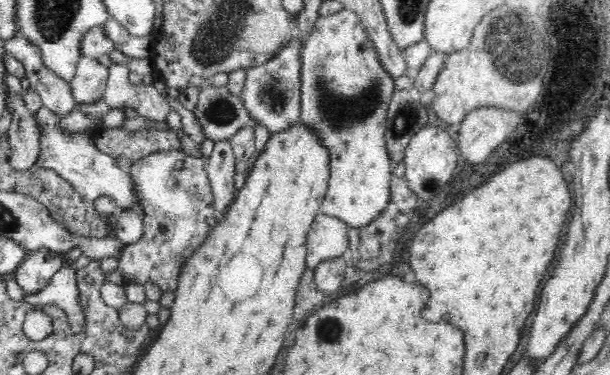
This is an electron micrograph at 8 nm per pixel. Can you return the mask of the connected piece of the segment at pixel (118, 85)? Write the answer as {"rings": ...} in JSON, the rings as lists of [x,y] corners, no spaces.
{"rings":[[[111,64],[107,84],[100,99],[92,105],[78,105],[85,115],[102,117],[116,107],[134,109],[139,117],[151,121],[166,121],[171,111],[168,99],[148,83],[132,83],[126,65]]]}

